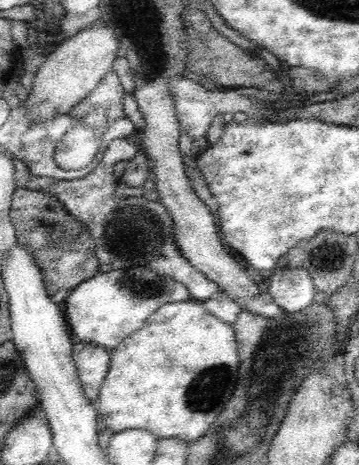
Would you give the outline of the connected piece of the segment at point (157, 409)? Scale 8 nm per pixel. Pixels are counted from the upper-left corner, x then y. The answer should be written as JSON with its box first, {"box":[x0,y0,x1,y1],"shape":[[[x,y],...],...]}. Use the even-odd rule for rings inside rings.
{"box":[94,300,240,443],"shape":[[[188,300],[160,306],[146,324],[132,332],[114,352],[110,362],[110,372],[101,385],[99,398],[94,404],[102,415],[106,427],[114,433],[128,428],[144,428],[158,439],[180,439],[191,443],[204,436],[216,421],[224,404],[238,380],[240,359],[231,324],[218,320],[204,308],[203,301]]]}

